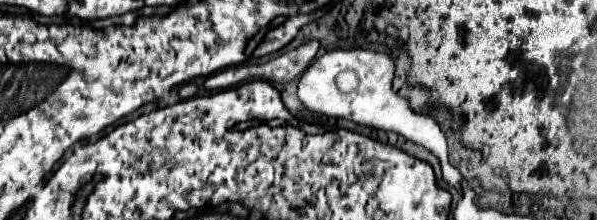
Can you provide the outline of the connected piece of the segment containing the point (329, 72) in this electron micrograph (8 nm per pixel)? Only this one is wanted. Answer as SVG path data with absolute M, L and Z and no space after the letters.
M331 50L315 58L307 70L299 76L297 96L311 112L319 112L331 118L347 118L355 124L373 126L379 130L395 132L413 140L415 144L431 150L443 170L443 180L455 188L463 186L463 174L447 160L447 142L439 124L427 114L417 114L411 110L409 100L397 96L391 88L395 72L395 62L389 54L373 50Z

